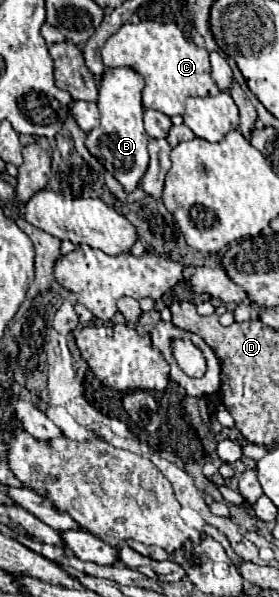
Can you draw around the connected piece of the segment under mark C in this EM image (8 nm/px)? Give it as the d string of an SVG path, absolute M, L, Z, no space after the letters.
M141 21L137 25L125 23L119 29L119 33L111 35L105 41L101 55L107 67L127 65L139 71L145 79L143 107L157 109L169 117L183 115L183 107L189 97L207 97L221 93L211 77L207 49L197 47L191 39L187 39L175 23L157 23L157 21Z

